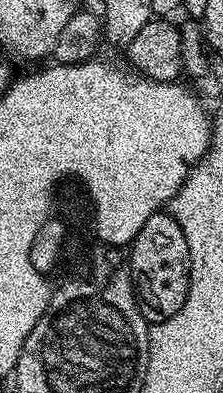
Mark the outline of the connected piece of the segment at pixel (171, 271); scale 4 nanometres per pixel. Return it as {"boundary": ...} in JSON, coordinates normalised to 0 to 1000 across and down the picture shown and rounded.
{"boundary":[[[717,537],[650,557],[650,578],[578,626],[578,682],[587,720],[605,730],[605,758],[623,763],[632,802],[668,822],[735,817],[812,781],[839,758],[857,718],[857,651],[848,618],[830,618],[830,598],[762,539]]]}

